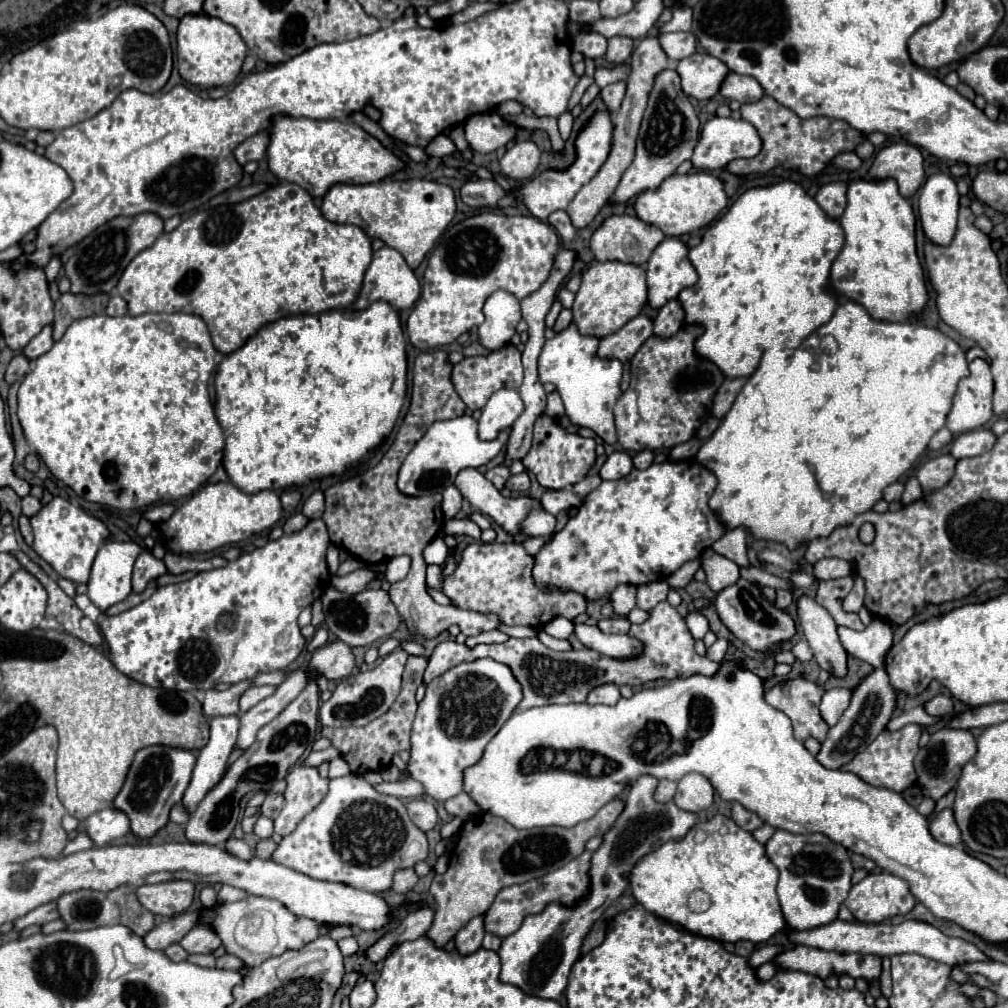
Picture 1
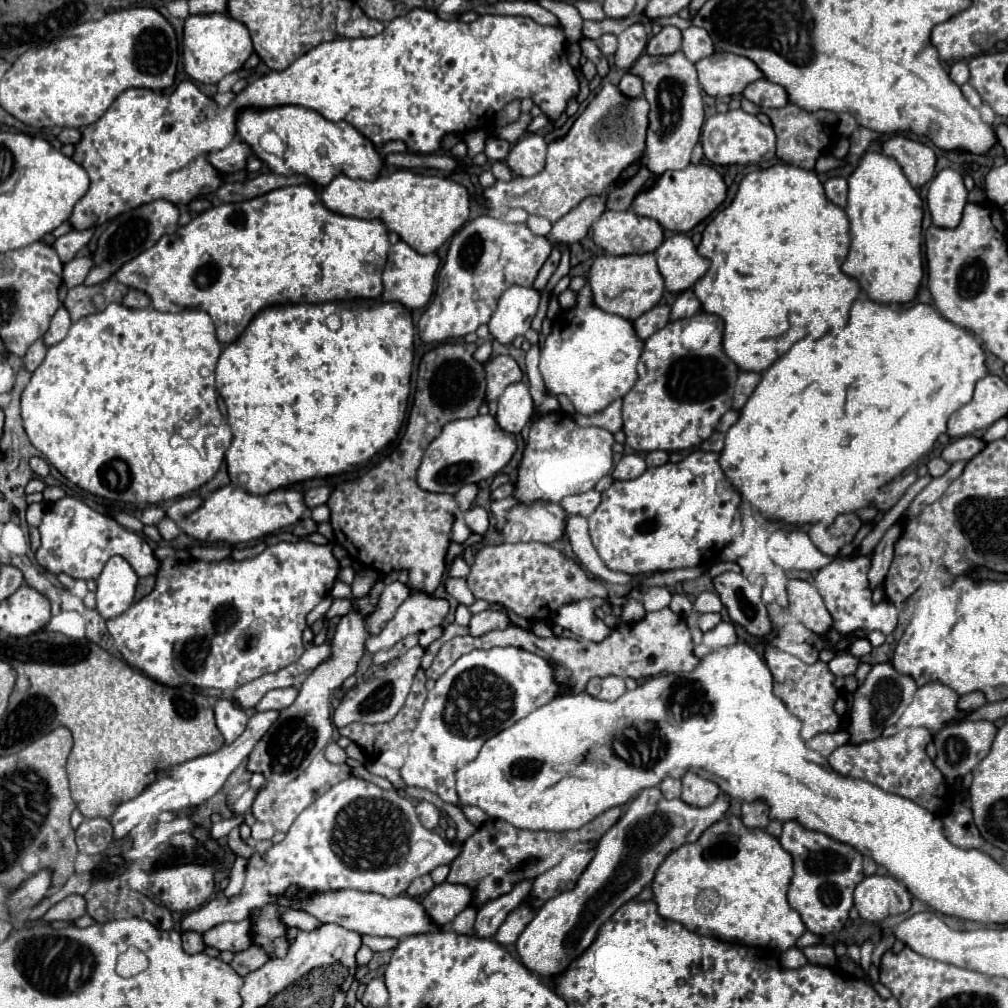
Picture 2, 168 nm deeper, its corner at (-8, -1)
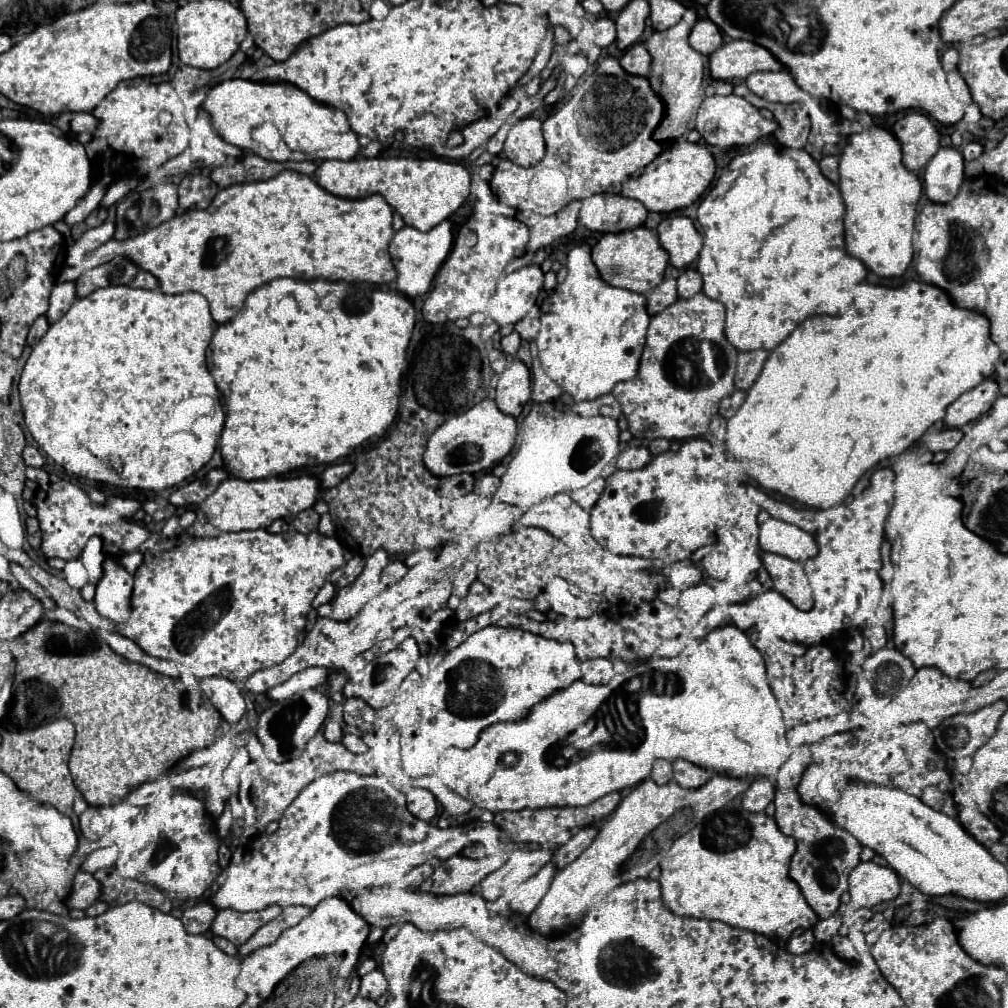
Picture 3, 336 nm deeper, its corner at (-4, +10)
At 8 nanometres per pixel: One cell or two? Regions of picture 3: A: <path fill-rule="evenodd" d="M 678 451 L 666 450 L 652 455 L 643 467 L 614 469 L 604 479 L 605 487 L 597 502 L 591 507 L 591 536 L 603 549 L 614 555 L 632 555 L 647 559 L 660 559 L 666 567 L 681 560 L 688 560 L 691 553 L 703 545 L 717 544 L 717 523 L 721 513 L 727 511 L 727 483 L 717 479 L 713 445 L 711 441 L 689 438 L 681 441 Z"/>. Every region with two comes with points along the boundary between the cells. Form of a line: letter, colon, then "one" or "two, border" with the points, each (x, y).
A: one

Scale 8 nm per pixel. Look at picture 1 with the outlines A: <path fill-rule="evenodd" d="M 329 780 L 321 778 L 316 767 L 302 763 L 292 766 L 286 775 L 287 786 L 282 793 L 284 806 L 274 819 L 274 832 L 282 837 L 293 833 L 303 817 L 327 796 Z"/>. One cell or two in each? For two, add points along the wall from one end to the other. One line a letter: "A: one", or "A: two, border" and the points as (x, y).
A: one

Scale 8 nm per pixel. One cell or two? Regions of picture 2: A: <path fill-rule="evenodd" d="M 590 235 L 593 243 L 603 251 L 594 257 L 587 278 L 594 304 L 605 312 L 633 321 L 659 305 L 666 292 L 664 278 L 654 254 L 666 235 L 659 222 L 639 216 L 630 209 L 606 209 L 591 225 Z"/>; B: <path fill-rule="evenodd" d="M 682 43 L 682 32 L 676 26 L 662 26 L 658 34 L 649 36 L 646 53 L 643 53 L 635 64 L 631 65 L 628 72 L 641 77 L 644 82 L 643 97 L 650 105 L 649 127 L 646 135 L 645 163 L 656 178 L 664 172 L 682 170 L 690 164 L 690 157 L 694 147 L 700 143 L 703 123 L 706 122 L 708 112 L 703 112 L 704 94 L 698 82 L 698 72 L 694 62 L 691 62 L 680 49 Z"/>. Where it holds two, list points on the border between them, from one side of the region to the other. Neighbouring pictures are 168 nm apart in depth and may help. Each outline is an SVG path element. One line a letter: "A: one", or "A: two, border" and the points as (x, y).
A: two, border (603, 252), (605, 251), (613, 255), (644, 253), (646, 251), (654, 252)
B: two, border (680, 49), (661, 56), (646, 53)

